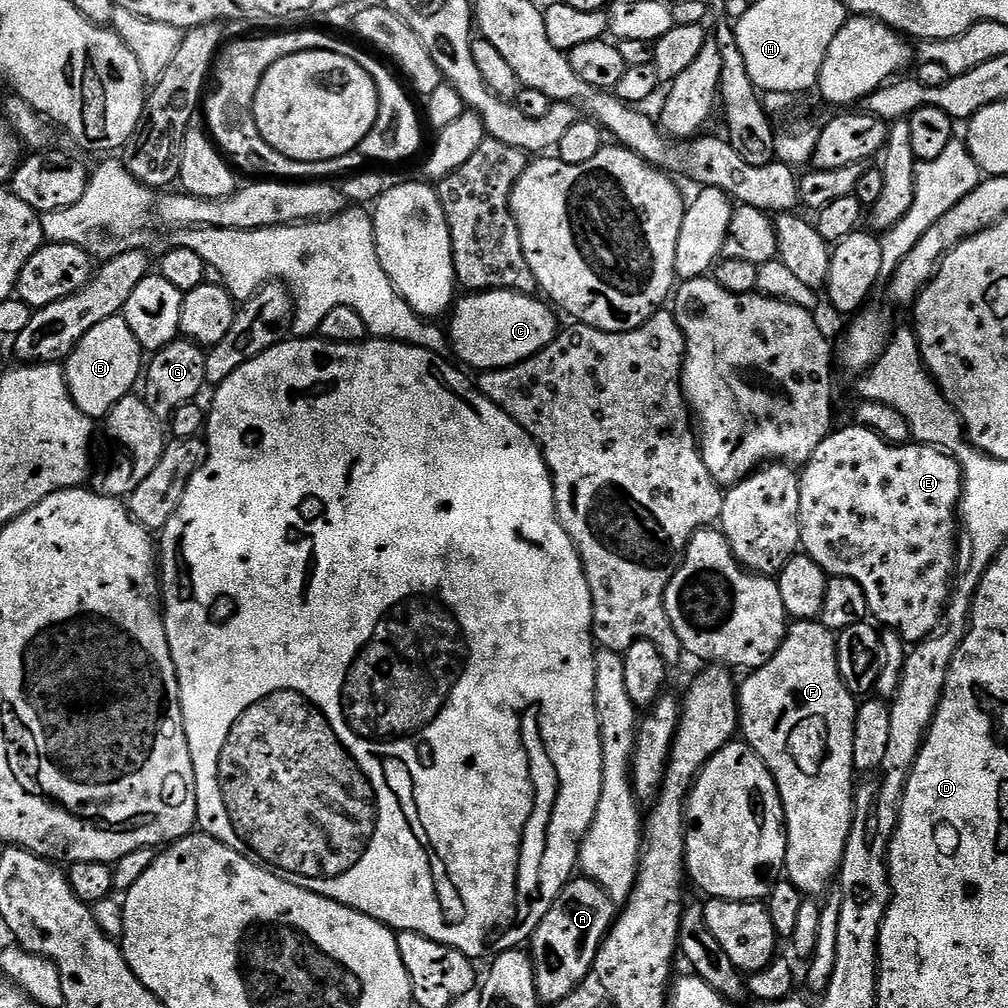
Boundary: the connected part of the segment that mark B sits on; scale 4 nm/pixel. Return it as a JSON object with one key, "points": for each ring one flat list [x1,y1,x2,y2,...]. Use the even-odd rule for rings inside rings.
{"points":[[123,315,106,318,106,322,98,322,98,326,89,330,66,358,64,376,68,380,68,389,78,410,93,418,107,416,109,410,122,397,135,389,132,388,135,384,137,387,142,376,140,356,142,357,142,349,138,338,134,338]]}

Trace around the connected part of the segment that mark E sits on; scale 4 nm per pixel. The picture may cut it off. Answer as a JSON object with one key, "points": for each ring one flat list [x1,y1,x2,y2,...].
{"points":[[859,426,851,427,837,427,829,432,799,473,800,548,823,572,827,572,829,577,854,578,854,582,858,582,858,586,862,586,866,594,871,619,877,625,897,632,900,639,905,642,919,642,939,629,944,619,944,609,948,607,948,597,952,590,952,581,958,563,958,509,960,496,964,492,964,472,960,469,960,463,956,461,955,456,937,445,915,442,889,444,877,432]]}

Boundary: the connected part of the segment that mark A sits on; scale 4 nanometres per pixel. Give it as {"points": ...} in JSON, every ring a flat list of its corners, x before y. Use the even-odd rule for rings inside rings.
{"points":[[573,878,564,885,550,910,546,910,542,922,533,930,530,941,534,982,541,1005,556,1005,582,983,613,919,613,901,608,899,608,893,595,880]]}

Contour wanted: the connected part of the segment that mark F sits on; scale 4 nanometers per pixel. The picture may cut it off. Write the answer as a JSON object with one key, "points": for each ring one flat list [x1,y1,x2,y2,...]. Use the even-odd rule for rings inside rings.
{"points":[[797,620,784,633,779,650,770,662,749,671,738,688,739,731,770,770,784,807,788,849,784,859,786,879,808,898,820,898,829,891,828,879,840,871,846,842,852,829,854,803,854,718,857,697,845,686,836,657,837,633,816,620]]}

